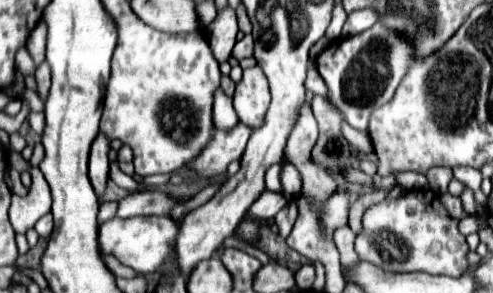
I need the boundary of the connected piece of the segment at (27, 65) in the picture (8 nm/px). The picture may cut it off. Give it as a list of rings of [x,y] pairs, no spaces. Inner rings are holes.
[[[26,48],[18,50],[18,54],[16,54],[16,68],[18,68],[24,76],[34,74],[34,60],[30,58],[30,54],[28,54]]]

